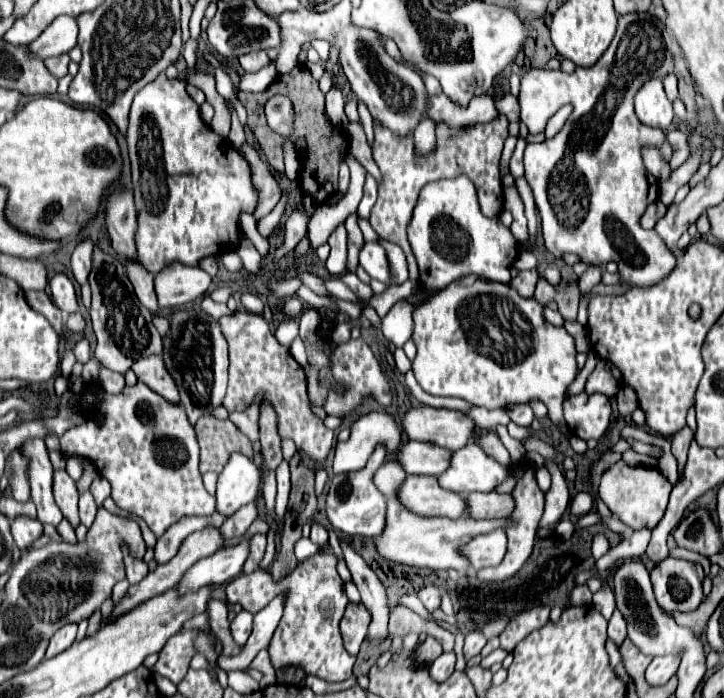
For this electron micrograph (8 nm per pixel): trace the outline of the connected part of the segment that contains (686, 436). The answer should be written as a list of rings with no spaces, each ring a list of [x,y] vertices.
[[[685,427],[683,431],[679,431],[671,439],[671,453],[673,453],[673,457],[679,463],[679,477],[683,475],[683,467],[685,467],[685,461],[687,461],[687,449],[689,449],[691,439],[693,439],[693,431],[689,427]]]

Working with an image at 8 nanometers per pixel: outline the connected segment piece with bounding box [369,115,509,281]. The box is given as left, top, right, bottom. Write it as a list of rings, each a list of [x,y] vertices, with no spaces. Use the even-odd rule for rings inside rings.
[[[501,115],[499,119],[491,123],[477,123],[469,127],[467,131],[451,129],[451,127],[439,127],[437,131],[437,145],[435,149],[425,155],[417,157],[413,151],[413,139],[395,139],[391,131],[383,127],[375,127],[375,145],[373,145],[373,159],[379,165],[383,173],[383,183],[379,185],[379,199],[371,211],[371,227],[389,243],[399,245],[409,263],[409,279],[419,279],[419,267],[417,259],[409,247],[407,241],[407,225],[413,217],[413,209],[419,197],[419,191],[423,185],[439,179],[449,179],[457,175],[467,175],[476,187],[478,201],[483,211],[489,211],[489,217],[499,217],[503,211],[503,187],[501,187],[501,175],[499,175],[499,161],[503,143],[507,139],[507,117]]]

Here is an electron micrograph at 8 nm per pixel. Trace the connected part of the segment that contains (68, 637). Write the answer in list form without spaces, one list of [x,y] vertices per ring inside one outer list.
[[[75,623],[63,625],[63,627],[51,637],[45,657],[51,659],[51,655],[57,655],[59,651],[65,651],[67,647],[71,647],[71,643],[75,641],[75,635],[77,635],[77,625],[75,625]]]

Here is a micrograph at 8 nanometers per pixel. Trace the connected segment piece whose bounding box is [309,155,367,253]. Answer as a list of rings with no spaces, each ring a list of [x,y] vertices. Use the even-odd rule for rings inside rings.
[[[347,155],[347,165],[351,169],[351,183],[349,183],[349,189],[347,189],[345,197],[341,199],[341,203],[337,203],[335,207],[317,205],[315,213],[309,221],[311,253],[315,253],[319,245],[327,243],[327,237],[331,235],[331,231],[339,223],[343,223],[351,213],[357,211],[357,205],[359,205],[361,195],[363,195],[363,183],[365,183],[367,171],[363,169],[363,165],[353,155]]]

